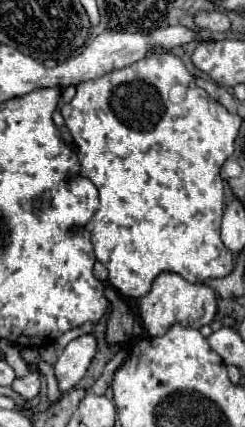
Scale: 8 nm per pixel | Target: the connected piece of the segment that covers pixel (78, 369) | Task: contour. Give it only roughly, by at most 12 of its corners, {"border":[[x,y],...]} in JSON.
{"border":[[93,334],[71,340],[55,362],[61,392],[87,372],[97,350]]}

